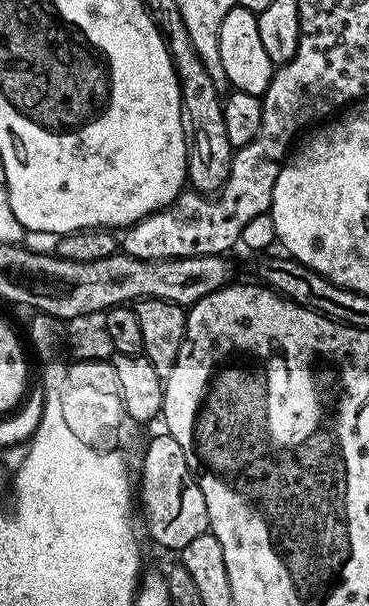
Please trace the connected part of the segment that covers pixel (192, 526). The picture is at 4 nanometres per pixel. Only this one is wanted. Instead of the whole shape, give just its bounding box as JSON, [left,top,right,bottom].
[136,433,210,549]

